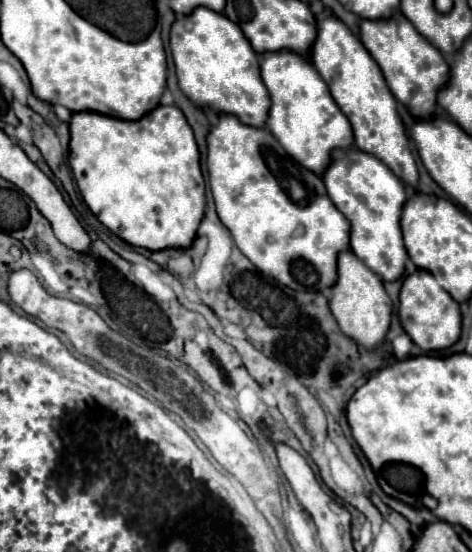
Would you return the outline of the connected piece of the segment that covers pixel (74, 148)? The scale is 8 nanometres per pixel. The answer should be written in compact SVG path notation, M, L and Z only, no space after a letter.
M159 105L139 121L123 121L91 111L73 113L69 143L69 165L77 187L87 207L97 219L119 235L123 241L149 251L161 251L167 247L189 247L195 239L197 227L203 219L205 207L205 181L199 167L199 151L185 115L175 105Z

